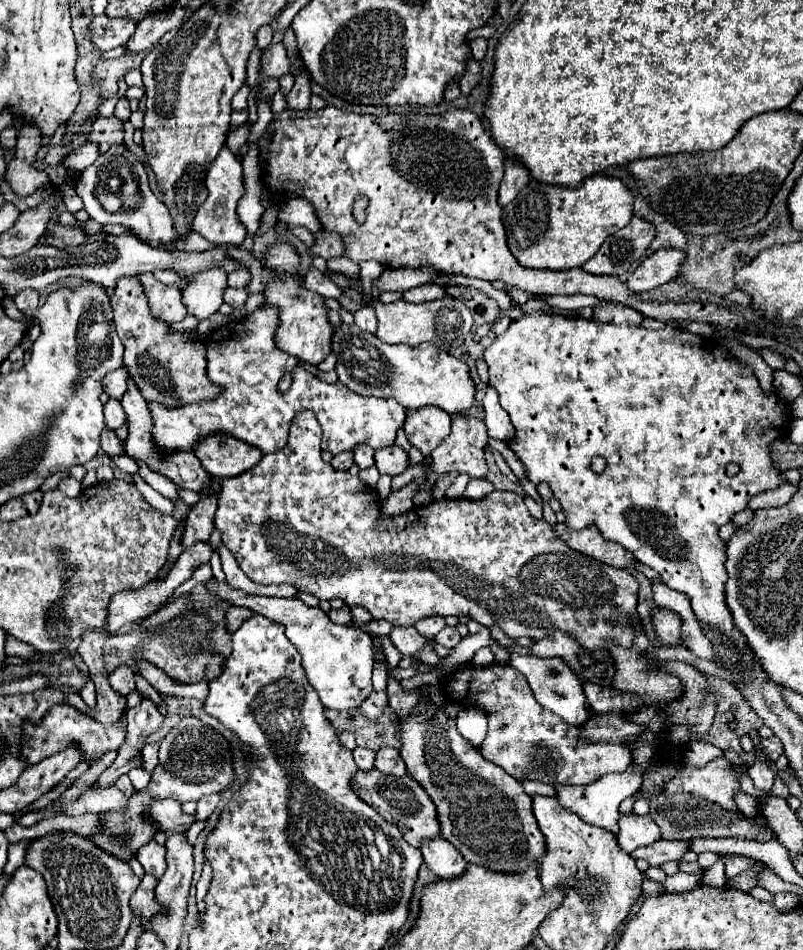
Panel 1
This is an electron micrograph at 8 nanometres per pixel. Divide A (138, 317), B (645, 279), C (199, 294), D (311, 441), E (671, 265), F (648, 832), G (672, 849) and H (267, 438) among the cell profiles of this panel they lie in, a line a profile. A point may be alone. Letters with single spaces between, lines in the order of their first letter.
A
B E
C
D
F
G
H

